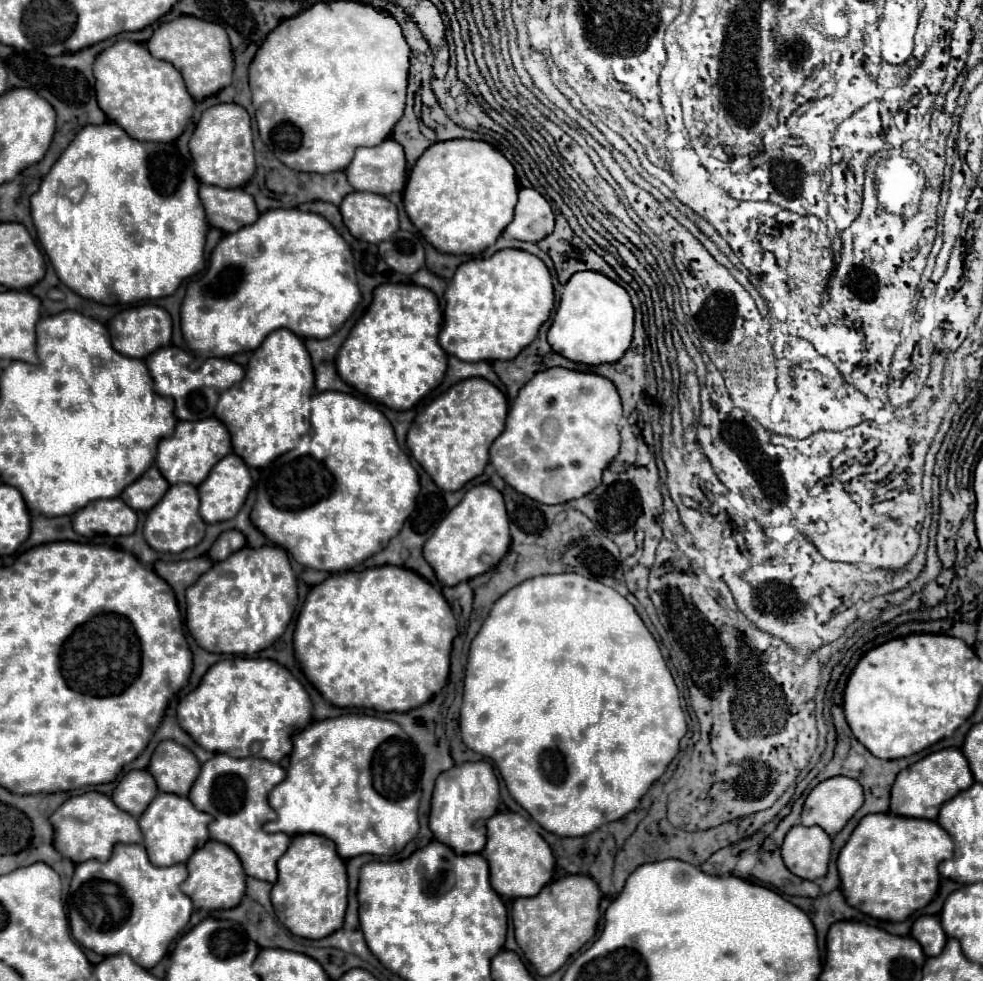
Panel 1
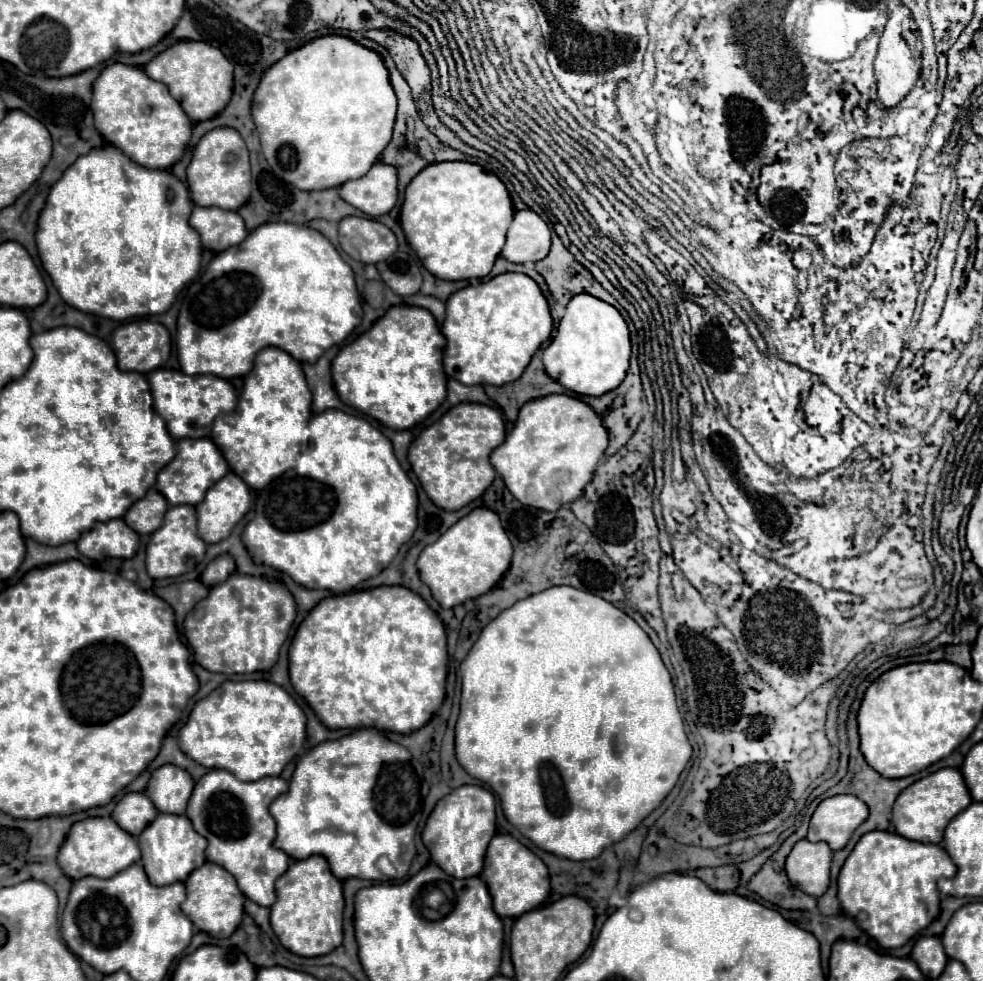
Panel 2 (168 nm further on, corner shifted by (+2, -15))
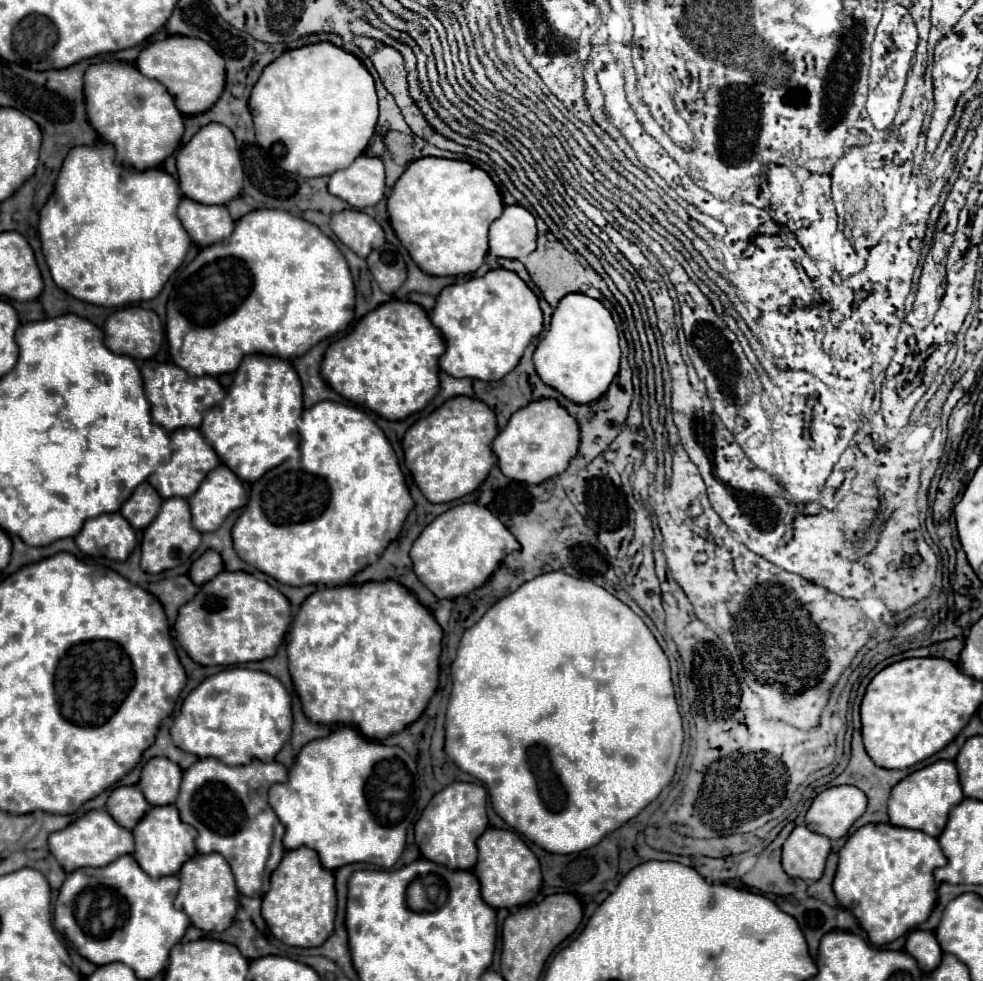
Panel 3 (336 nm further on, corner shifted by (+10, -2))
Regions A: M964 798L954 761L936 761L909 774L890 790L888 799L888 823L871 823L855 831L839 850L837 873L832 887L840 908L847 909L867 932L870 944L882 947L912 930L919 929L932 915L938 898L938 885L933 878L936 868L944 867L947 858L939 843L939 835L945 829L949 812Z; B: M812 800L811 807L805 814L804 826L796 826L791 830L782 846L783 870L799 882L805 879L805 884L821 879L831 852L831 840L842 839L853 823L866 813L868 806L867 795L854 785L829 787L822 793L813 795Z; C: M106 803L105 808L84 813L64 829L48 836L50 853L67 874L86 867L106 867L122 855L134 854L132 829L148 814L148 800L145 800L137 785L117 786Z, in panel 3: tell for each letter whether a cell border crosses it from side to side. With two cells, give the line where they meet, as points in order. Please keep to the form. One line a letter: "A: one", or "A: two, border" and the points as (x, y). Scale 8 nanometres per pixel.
A: two, border (888, 823), (895, 826), (922, 830), (937, 838)
B: two, border (804, 826), (823, 834), (830, 840)
C: two, border (105, 807), (106, 812), (120, 826), (131, 830)

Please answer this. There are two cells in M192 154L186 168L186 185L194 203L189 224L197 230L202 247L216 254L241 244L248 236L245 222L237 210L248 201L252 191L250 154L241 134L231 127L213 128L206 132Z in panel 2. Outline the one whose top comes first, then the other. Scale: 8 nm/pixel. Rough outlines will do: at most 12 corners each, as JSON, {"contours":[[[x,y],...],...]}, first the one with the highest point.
{"contours":[[[235,128],[193,148],[194,205],[237,211],[252,191],[250,154]],[[194,205],[189,224],[215,254],[248,236],[234,210]]]}

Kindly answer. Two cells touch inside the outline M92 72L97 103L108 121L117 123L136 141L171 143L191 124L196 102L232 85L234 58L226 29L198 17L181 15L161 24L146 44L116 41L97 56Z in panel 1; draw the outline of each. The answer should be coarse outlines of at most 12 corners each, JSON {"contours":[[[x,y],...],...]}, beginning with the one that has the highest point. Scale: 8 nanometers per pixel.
{"contours":[[[191,15],[161,24],[146,46],[179,71],[195,102],[232,85],[221,25]],[[118,40],[92,68],[98,106],[136,141],[191,124],[183,77]]]}

